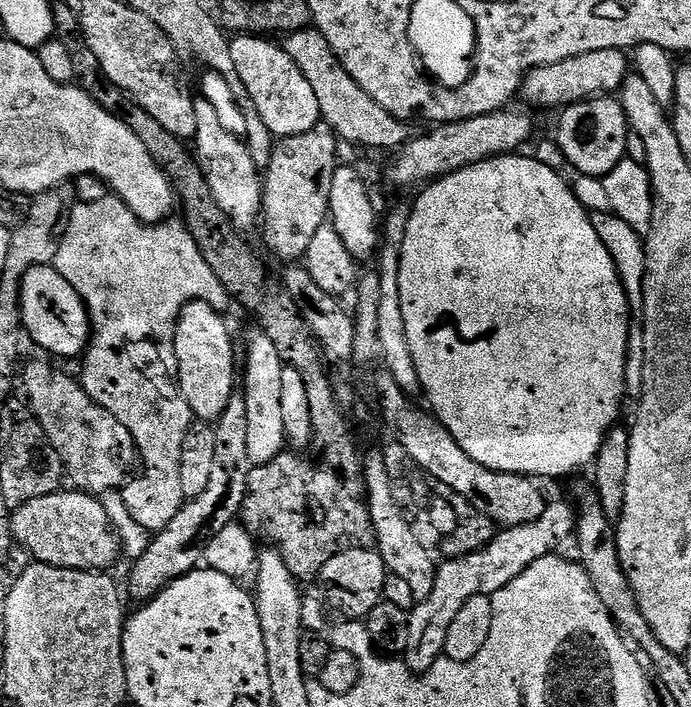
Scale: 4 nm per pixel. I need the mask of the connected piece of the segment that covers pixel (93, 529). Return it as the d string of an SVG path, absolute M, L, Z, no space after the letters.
M61 490L19 505L11 513L13 541L24 543L33 561L55 568L108 570L122 552L103 503L83 490Z

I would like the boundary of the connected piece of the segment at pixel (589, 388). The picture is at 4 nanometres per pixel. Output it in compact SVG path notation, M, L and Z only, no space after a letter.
M524 155L491 156L489 160L482 160L468 168L460 168L456 172L450 172L447 176L441 176L435 182L429 183L425 187L428 189L417 198L416 205L411 205L406 234L402 242L400 273L398 274L402 322L406 322L406 330L404 331L406 342L410 346L410 354L414 360L414 366L418 370L420 388L422 392L428 395L428 400L432 403L431 411L472 459L497 471L516 472L518 475L533 478L566 476L582 467L583 464L591 465L595 461L606 434L619 421L616 419L620 416L620 403L624 400L624 367L628 364L628 315L630 315L630 309L628 307L628 296L624 292L620 275L614 266L614 258L610 258L610 250L606 250L606 246L602 246L602 238L598 238L598 230L594 230L591 215L588 209L578 202L578 198L572 192L571 183L567 179L564 181L550 165L543 164L540 160L531 160L530 157Z

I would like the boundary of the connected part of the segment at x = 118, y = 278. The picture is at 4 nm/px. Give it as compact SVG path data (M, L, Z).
M112 194L77 205L73 212L71 209L67 213L54 266L58 274L78 290L88 307L92 331L86 352L88 365L84 373L79 373L78 379L91 400L114 414L134 438L142 468L144 464L144 476L133 475L123 485L122 495L134 522L141 524L145 532L155 534L161 532L186 503L182 482L178 482L178 462L182 456L182 438L194 422L176 379L176 321L181 309L192 300L201 300L211 308L224 310L230 304L230 297L179 219L145 224L132 215L123 200Z

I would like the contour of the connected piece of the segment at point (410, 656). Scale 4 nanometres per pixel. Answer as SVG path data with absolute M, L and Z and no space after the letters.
M549 499L542 512L542 516L536 521L526 522L522 525L505 527L497 531L484 548L476 552L467 552L464 556L448 558L437 567L434 578L434 590L430 590L430 596L419 601L408 612L408 629L410 638L406 642L402 659L413 673L426 672L430 666L434 666L436 660L444 656L446 646L446 633L450 631L450 622L454 622L458 610L475 596L491 594L502 590L518 574L522 574L538 558L551 556L557 551L559 544L564 544L573 539L576 531L576 508L564 500Z

